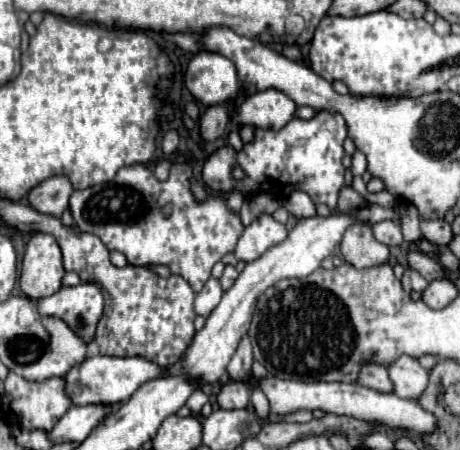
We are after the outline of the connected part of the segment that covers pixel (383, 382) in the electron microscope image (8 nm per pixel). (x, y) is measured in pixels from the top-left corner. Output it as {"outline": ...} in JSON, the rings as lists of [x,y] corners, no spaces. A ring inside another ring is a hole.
{"outline":[[[372,363],[364,365],[362,371],[360,371],[360,377],[358,377],[358,383],[364,385],[364,387],[382,391],[382,393],[390,393],[392,391],[388,369],[382,367],[382,365],[372,365]]]}

